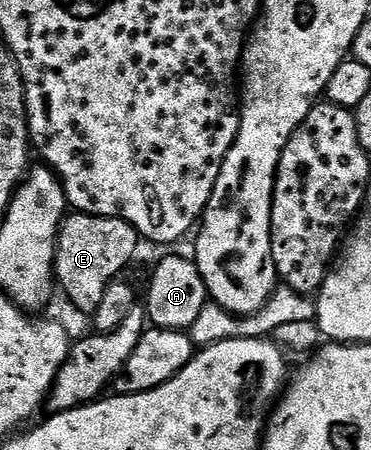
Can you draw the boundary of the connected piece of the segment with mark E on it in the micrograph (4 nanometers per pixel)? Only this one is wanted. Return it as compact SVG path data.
M71 213L63 220L55 245L54 278L63 286L67 299L87 317L94 316L97 305L105 298L105 289L120 278L131 263L141 237L124 219Z

